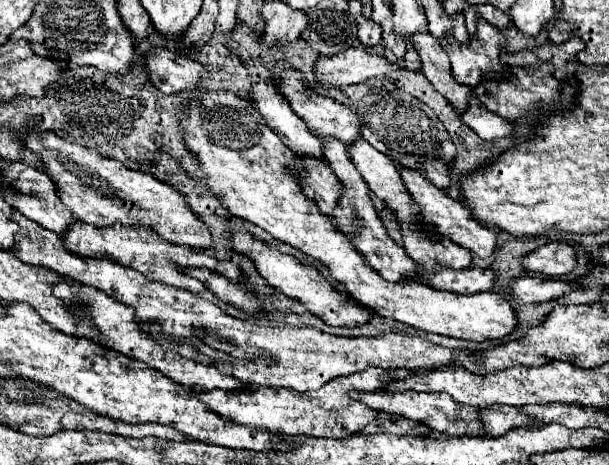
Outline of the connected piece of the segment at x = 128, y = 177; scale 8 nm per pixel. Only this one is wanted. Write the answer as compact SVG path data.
M33 133L33 137L27 137L25 145L33 153L41 155L45 163L45 173L57 185L63 203L73 213L77 213L81 221L91 223L95 227L111 227L113 223L121 223L125 227L153 229L159 237L173 245L191 251L211 249L211 229L191 211L191 207L185 201L185 195L179 193L175 187L161 183L147 173L127 169L121 161L103 159L93 149L67 143L55 133Z

